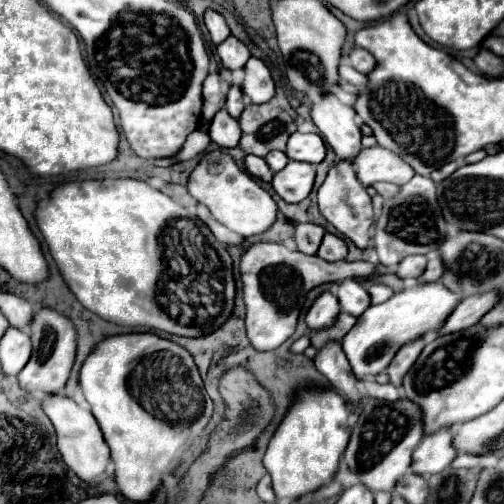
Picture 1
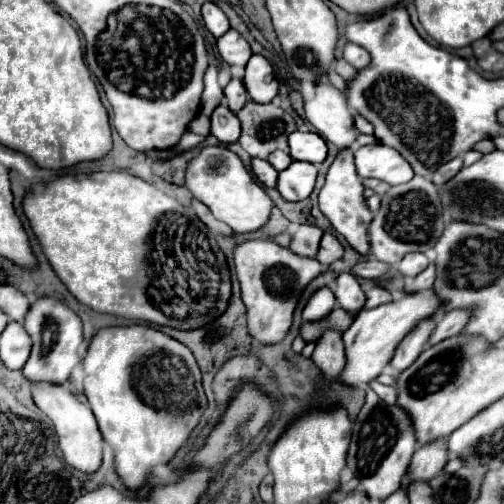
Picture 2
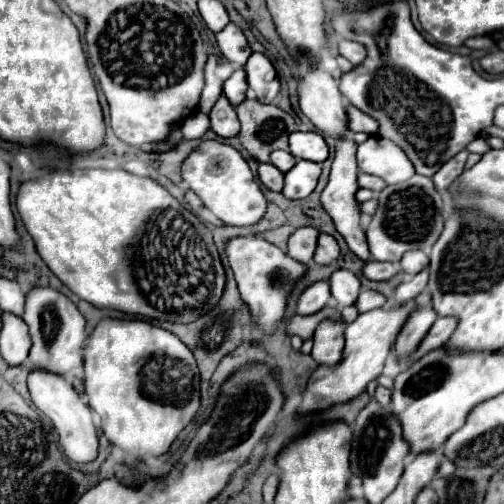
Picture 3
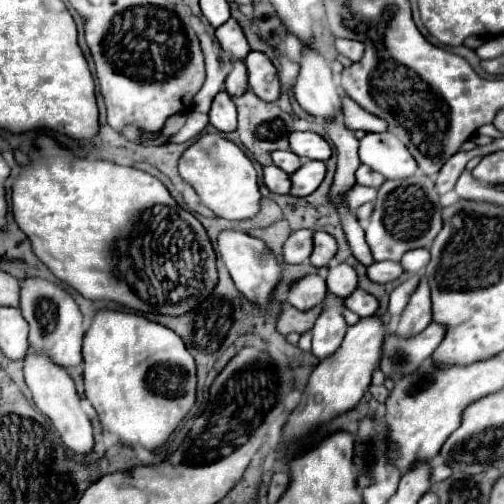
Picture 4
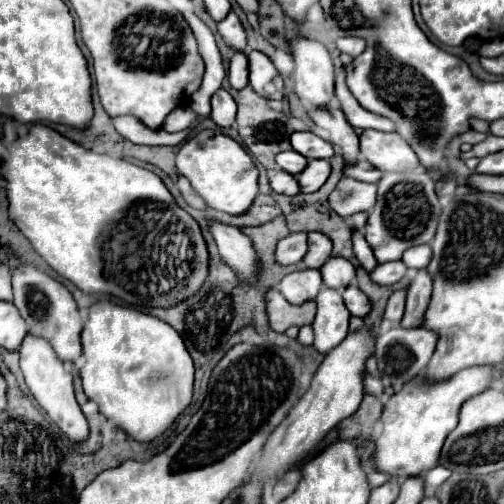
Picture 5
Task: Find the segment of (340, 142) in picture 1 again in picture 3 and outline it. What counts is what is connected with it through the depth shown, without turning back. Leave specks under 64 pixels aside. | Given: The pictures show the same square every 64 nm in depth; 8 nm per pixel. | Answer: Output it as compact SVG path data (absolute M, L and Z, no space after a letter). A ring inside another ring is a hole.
M318 64L310 68L304 76L304 86L298 88L300 94L300 108L308 116L308 120L322 134L332 138L340 138L348 134L348 114L346 104L342 100L342 92L338 82Z

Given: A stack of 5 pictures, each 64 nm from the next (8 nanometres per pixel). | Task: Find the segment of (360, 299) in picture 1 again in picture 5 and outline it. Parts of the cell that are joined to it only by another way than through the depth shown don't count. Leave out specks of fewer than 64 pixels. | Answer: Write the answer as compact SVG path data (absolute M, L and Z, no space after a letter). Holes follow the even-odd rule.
M330 258L324 266L322 266L322 280L324 286L332 288L332 290L344 290L348 288L348 284L354 280L356 270L354 266L344 260L344 258Z

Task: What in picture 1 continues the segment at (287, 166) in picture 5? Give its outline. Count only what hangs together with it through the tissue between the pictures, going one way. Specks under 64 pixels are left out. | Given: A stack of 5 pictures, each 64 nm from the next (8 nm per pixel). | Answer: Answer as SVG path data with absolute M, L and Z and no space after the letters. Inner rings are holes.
M280 150L270 152L264 160L266 160L266 164L270 166L272 172L278 172L278 170L282 170L282 168L288 164L288 156L286 156L284 152L280 152Z

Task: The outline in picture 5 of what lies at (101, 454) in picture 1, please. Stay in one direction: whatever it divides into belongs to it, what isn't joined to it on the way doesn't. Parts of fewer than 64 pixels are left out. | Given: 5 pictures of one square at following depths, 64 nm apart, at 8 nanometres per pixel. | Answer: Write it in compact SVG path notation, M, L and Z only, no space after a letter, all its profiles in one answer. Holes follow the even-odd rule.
M30 334L24 338L18 354L20 354L20 368L24 372L26 386L30 388L32 396L42 406L42 410L50 416L50 420L64 432L64 436L70 442L74 442L74 444L86 442L90 436L88 420L76 402L74 388L72 388L72 374L70 374L70 370L66 370L68 366L56 358L52 346L46 340L34 338Z

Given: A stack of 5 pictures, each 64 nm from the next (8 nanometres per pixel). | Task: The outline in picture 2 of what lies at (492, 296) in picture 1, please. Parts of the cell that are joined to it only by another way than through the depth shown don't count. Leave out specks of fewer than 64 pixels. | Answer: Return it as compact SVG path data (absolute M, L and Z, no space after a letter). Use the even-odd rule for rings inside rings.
M450 310L442 316L442 320L438 322L436 330L430 336L428 344L436 344L440 340L446 340L450 336L456 336L464 330L464 324L468 324L468 316L472 316L472 312L464 312L464 310Z

